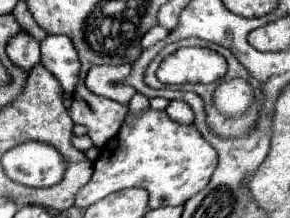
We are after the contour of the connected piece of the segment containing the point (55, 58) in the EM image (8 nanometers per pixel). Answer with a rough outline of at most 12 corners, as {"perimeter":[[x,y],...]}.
{"perimeter":[[45,37],[41,63],[73,93],[81,63],[69,37]]}

